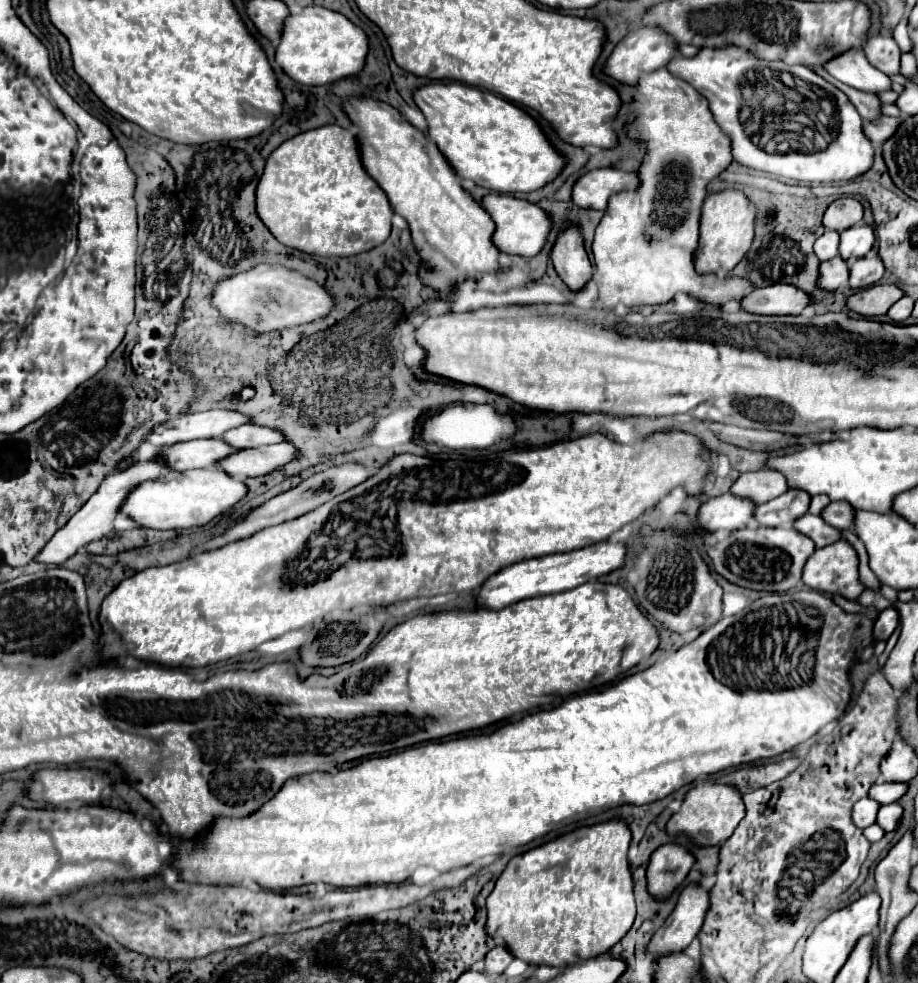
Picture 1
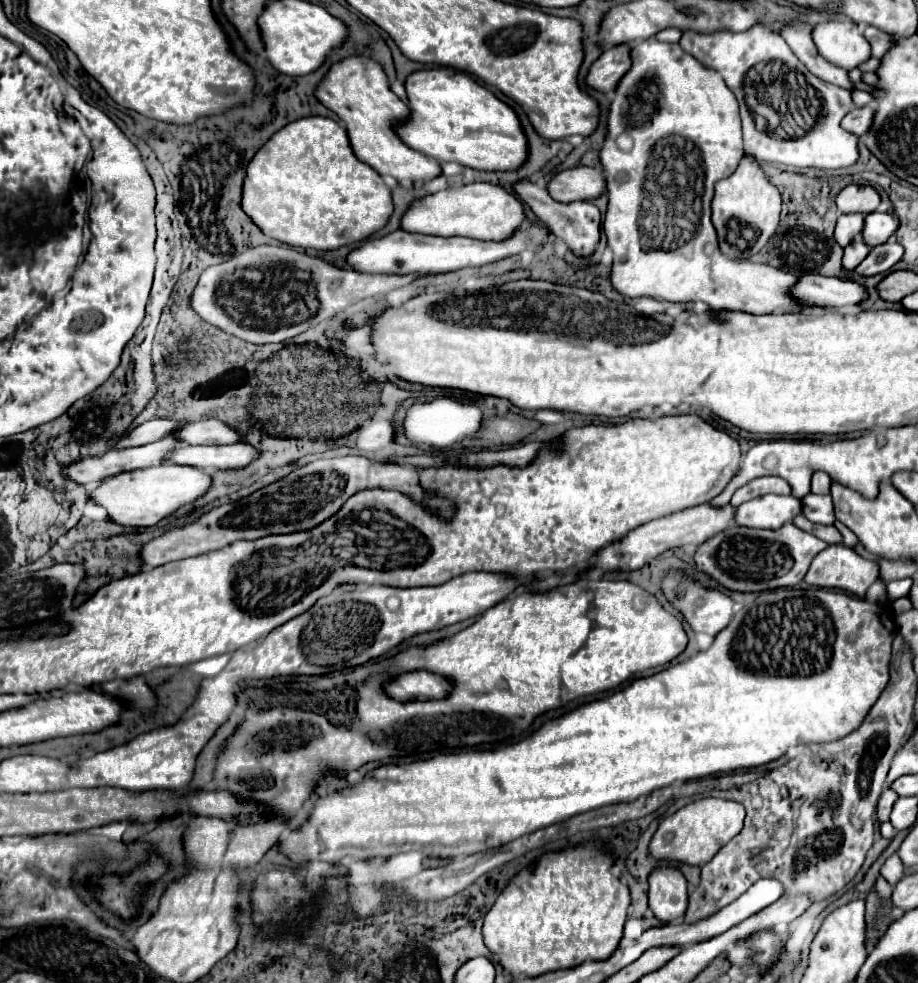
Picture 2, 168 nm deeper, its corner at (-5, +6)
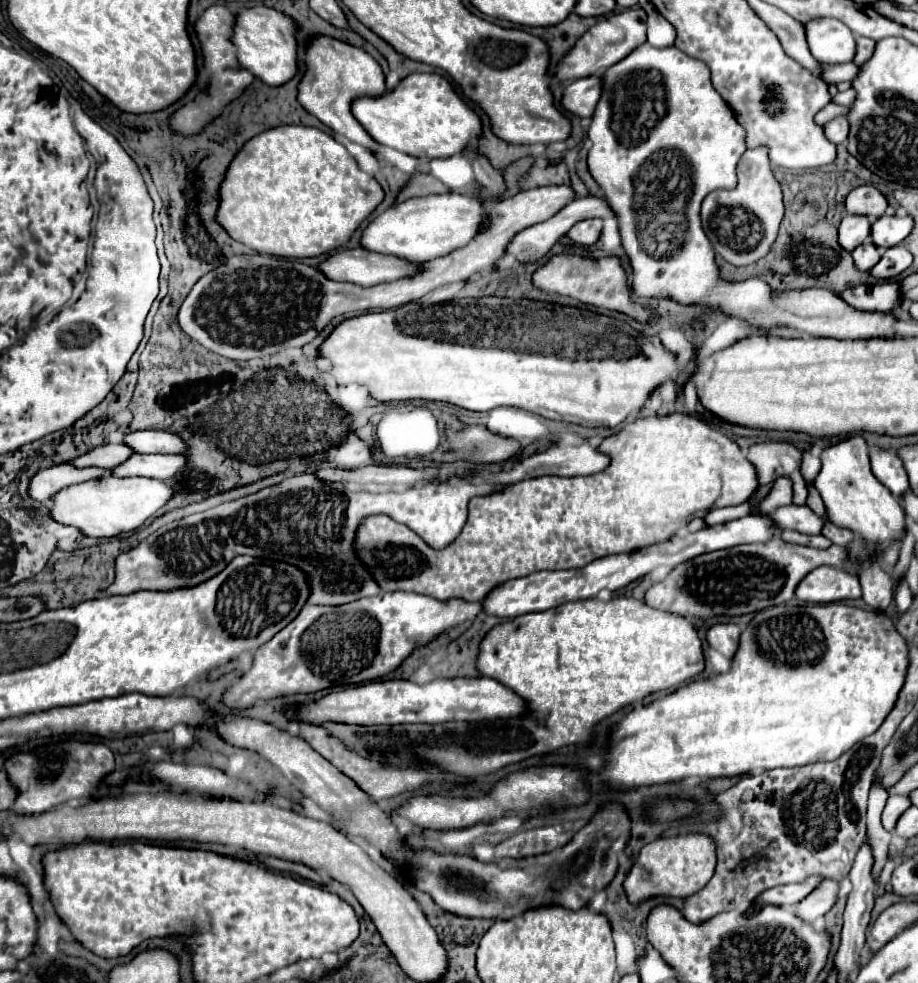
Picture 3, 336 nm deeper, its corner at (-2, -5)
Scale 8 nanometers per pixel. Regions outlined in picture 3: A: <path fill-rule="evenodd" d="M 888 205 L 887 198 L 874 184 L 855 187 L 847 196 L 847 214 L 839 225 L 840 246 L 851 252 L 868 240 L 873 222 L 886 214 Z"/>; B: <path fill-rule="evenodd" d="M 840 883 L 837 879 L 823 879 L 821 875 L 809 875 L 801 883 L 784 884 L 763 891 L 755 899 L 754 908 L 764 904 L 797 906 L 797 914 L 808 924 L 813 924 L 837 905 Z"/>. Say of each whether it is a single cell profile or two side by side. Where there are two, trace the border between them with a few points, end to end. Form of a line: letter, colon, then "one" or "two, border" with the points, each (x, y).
A: two, border (847, 214), (864, 214), (872, 222)
B: two, border (823, 879), (810, 894), (797, 905)

